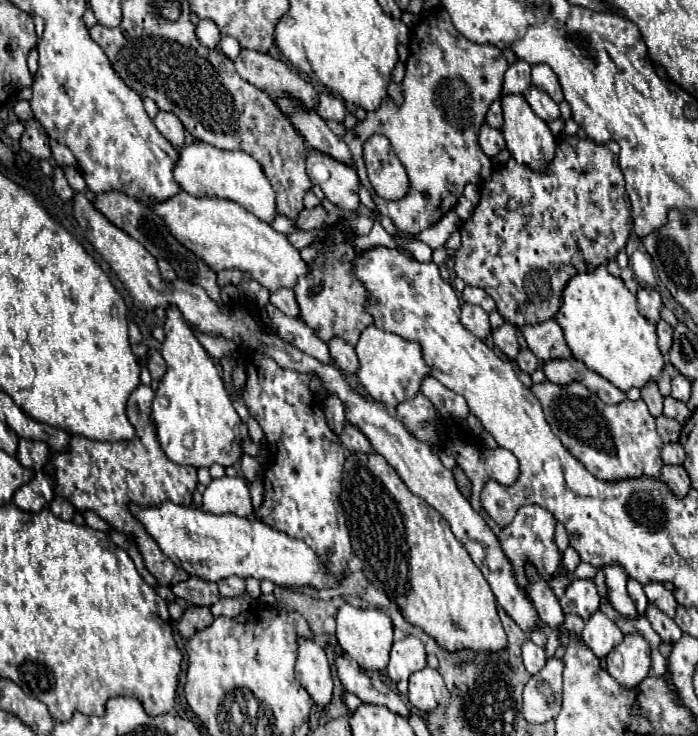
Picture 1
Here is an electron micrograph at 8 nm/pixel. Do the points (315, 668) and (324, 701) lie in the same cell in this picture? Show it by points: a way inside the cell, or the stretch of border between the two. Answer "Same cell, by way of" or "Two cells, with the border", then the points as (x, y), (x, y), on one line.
Same cell, by way of (323, 687)

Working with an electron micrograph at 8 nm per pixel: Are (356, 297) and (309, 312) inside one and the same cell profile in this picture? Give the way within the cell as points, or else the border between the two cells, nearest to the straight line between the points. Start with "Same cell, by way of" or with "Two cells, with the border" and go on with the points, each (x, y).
Same cell, by way of (351, 296), (336, 294), (322, 302)

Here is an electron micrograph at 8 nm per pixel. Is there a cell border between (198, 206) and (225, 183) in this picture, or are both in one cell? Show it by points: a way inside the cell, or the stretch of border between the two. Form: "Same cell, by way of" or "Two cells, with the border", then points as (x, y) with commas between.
Two cells, with the border (183, 190), (194, 197), (234, 201), (234, 203), (241, 205), (250, 213), (256, 215), (258, 219), (270, 224)

